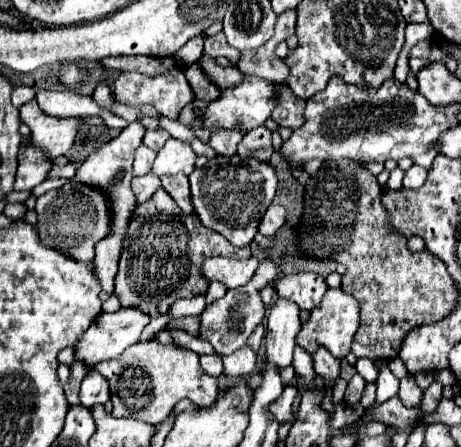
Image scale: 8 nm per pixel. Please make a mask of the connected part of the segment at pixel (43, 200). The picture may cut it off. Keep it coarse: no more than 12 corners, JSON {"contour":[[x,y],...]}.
{"contour":[[84,185],[38,197],[44,245],[92,267],[108,199]]}

